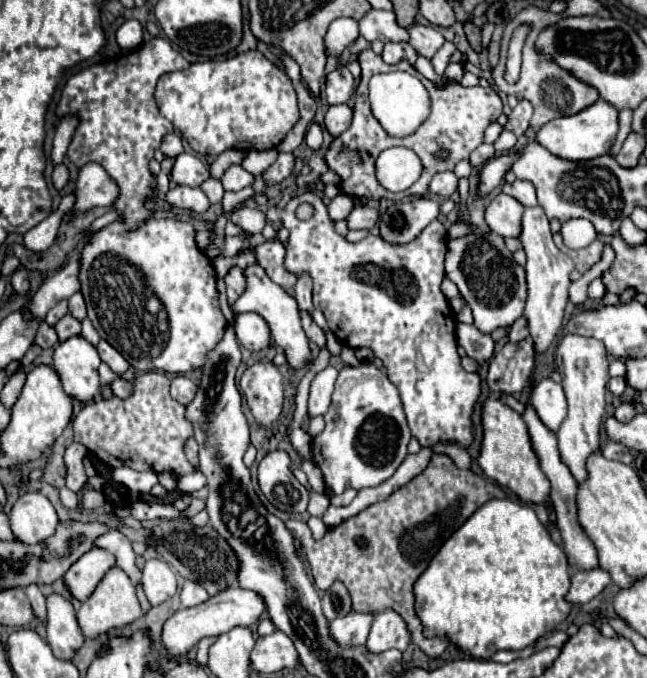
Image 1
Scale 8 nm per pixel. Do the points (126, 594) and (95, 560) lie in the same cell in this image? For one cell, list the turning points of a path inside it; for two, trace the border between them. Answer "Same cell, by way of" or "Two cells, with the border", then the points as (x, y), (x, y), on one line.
Two cells, with the border (81, 602), (87, 601), (88, 597), (92, 595), (100, 584), (100, 581), (117, 566)

